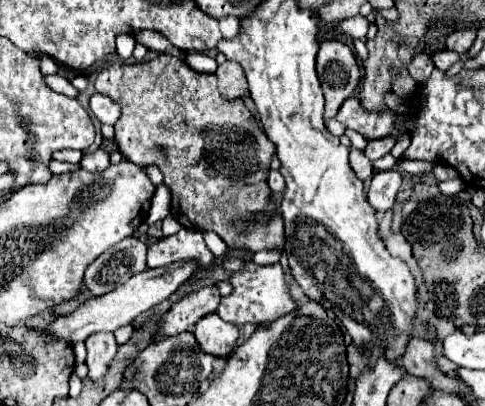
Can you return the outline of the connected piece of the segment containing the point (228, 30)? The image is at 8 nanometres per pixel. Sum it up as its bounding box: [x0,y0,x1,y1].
[219,16,239,38]

